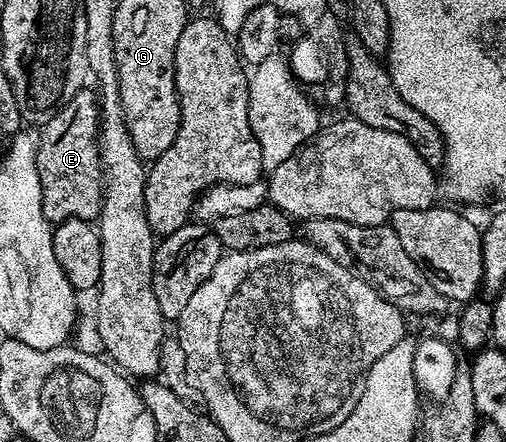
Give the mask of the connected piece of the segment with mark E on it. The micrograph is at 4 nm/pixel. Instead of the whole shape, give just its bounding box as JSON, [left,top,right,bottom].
[37,91,103,226]

